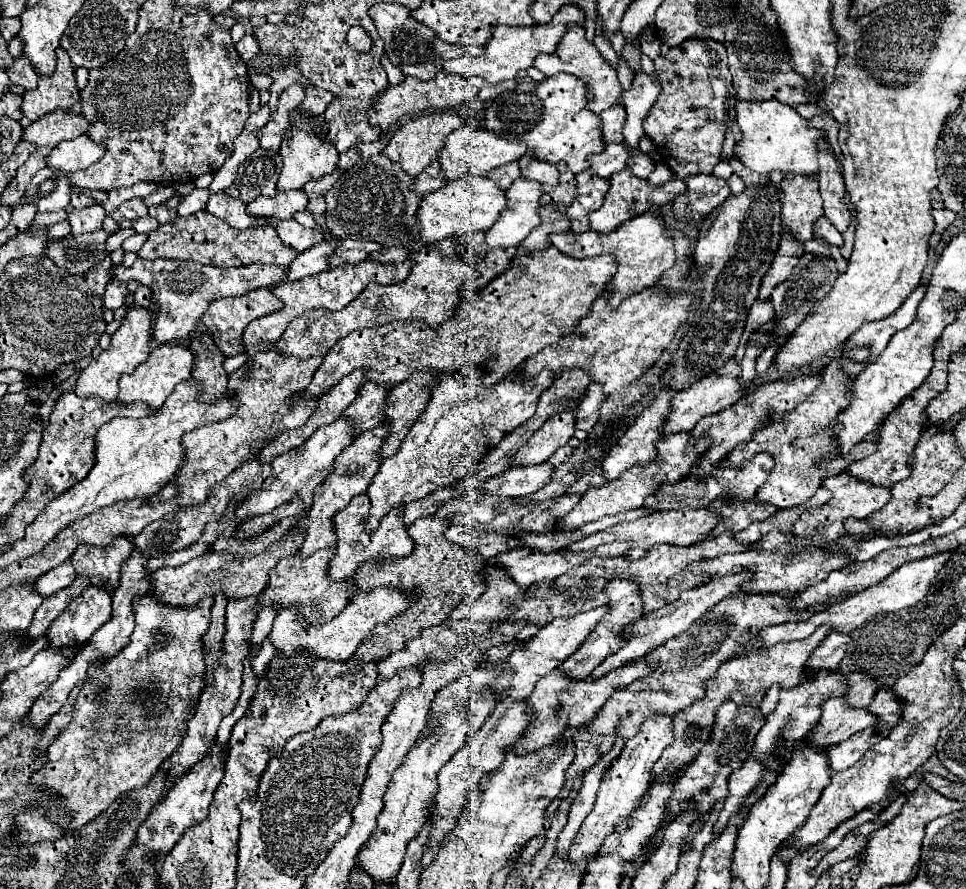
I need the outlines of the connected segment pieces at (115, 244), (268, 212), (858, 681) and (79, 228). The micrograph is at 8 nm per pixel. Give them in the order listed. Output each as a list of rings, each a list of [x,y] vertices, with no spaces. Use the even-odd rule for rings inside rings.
[[[124,229],[124,231],[118,231],[118,233],[114,233],[108,241],[106,241],[106,247],[108,247],[108,253],[112,253],[114,249],[118,249],[122,243],[124,243],[124,239],[126,237],[130,237],[134,233],[134,229]]]
[[[278,191],[274,199],[266,199],[264,195],[254,199],[252,203],[248,203],[248,211],[250,215],[258,215],[258,217],[270,217],[276,223],[292,219],[292,215],[296,211],[306,209],[306,193],[304,191]]]
[[[852,673],[848,683],[850,687],[846,691],[846,701],[854,707],[868,707],[878,691],[878,683],[864,673]]]
[[[92,205],[92,207],[86,207],[86,209],[74,209],[68,215],[68,223],[70,223],[74,235],[100,229],[104,219],[106,219],[106,211],[104,211],[102,205]]]

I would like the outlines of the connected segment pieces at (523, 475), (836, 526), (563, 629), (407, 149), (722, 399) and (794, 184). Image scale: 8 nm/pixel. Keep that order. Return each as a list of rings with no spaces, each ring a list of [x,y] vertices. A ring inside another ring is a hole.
[[[550,461],[530,465],[530,467],[510,467],[496,479],[486,481],[484,495],[500,497],[522,497],[540,491],[554,475],[554,465]]]
[[[840,473],[836,477],[827,477],[823,480],[822,486],[830,489],[834,493],[834,497],[828,503],[818,507],[818,509],[808,509],[800,515],[800,519],[794,525],[794,531],[798,535],[810,535],[814,541],[830,541],[830,539],[838,539],[844,531],[844,521],[850,517],[864,519],[866,515],[870,515],[876,509],[882,509],[886,501],[890,501],[890,489],[880,487],[880,485],[872,485],[860,479],[854,479],[848,473]]]
[[[598,607],[598,609],[592,609],[592,611],[584,611],[584,613],[576,613],[572,617],[558,617],[554,619],[552,623],[548,623],[546,627],[542,627],[538,631],[536,637],[524,641],[520,645],[520,649],[516,649],[510,657],[508,657],[508,663],[510,667],[514,669],[514,677],[512,677],[512,687],[506,689],[498,701],[510,697],[514,701],[520,701],[520,699],[526,699],[530,695],[530,691],[534,691],[536,683],[548,675],[550,671],[554,671],[556,667],[560,667],[574,651],[578,651],[578,647],[582,645],[582,641],[594,631],[594,627],[598,625],[598,621],[602,619],[602,615],[606,615],[608,607]]]
[[[434,111],[434,113],[426,113],[426,115],[418,115],[418,117],[412,117],[408,119],[396,133],[394,137],[390,139],[388,147],[384,149],[384,153],[392,159],[392,161],[398,161],[402,165],[402,169],[408,173],[408,175],[414,175],[418,177],[424,167],[428,167],[432,161],[438,159],[438,153],[442,151],[444,147],[444,141],[446,137],[462,127],[464,121],[460,115],[452,113],[452,111]]]
[[[732,357],[730,363],[726,363],[726,367],[720,367],[718,371],[714,371],[714,375],[708,375],[706,379],[700,379],[698,383],[694,383],[694,387],[688,387],[686,391],[678,391],[672,399],[672,413],[666,419],[666,425],[662,429],[662,435],[670,435],[670,433],[680,433],[680,431],[692,431],[694,425],[706,417],[706,415],[714,415],[730,405],[734,405],[744,393],[746,387],[738,383],[738,377],[742,375],[742,367],[740,363]]]
[[[784,175],[780,185],[782,185],[782,193],[784,193],[784,203],[782,203],[782,223],[784,223],[784,227],[794,231],[800,241],[812,239],[814,237],[814,231],[812,231],[814,221],[824,215],[816,175]]]

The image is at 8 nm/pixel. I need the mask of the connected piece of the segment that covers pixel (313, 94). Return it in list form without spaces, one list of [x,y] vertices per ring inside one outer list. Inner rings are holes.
[[[308,87],[306,89],[306,99],[302,101],[302,109],[310,111],[310,113],[316,113],[316,115],[322,115],[326,111],[326,107],[334,101],[334,93],[326,91],[326,89],[318,89],[318,87]]]

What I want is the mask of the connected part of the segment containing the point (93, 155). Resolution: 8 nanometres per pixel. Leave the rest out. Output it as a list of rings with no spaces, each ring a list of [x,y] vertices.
[[[80,135],[74,141],[62,141],[46,159],[48,167],[62,169],[66,173],[86,169],[98,159],[102,159],[106,151],[104,143],[90,139],[88,135]]]

